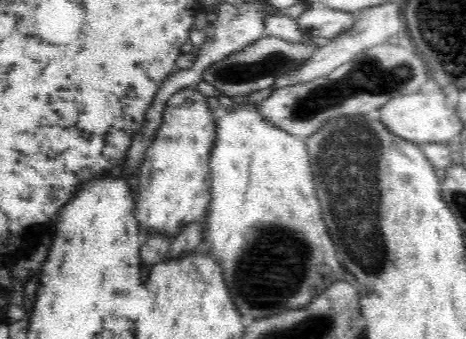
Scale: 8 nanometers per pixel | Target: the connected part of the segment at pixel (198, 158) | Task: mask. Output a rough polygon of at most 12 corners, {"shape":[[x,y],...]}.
{"shape":[[192,85],[136,170],[143,238],[173,240],[210,203],[218,129]]}

